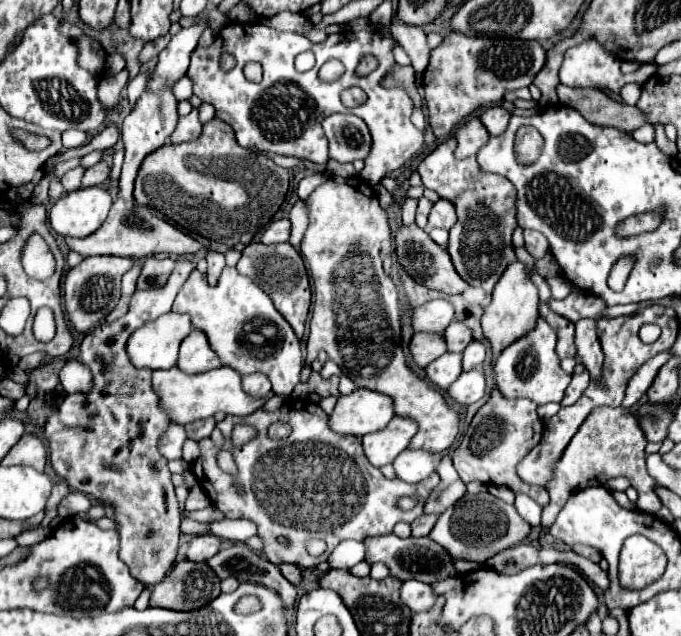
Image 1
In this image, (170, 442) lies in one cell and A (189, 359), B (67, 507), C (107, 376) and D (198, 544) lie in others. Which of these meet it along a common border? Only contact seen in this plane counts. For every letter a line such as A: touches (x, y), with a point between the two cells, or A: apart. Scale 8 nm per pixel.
A: apart
B: apart
C: touches (158, 443)
D: apart

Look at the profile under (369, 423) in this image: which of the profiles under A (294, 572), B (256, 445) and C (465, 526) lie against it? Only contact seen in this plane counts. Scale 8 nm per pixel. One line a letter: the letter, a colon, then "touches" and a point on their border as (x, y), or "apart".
A: apart
B: touches (339, 433)
C: apart

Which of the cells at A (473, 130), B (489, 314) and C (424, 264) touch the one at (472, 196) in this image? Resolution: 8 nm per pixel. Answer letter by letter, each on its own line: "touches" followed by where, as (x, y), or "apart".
A: touches (455, 148)
B: touches (501, 276)
C: touches (454, 267)

